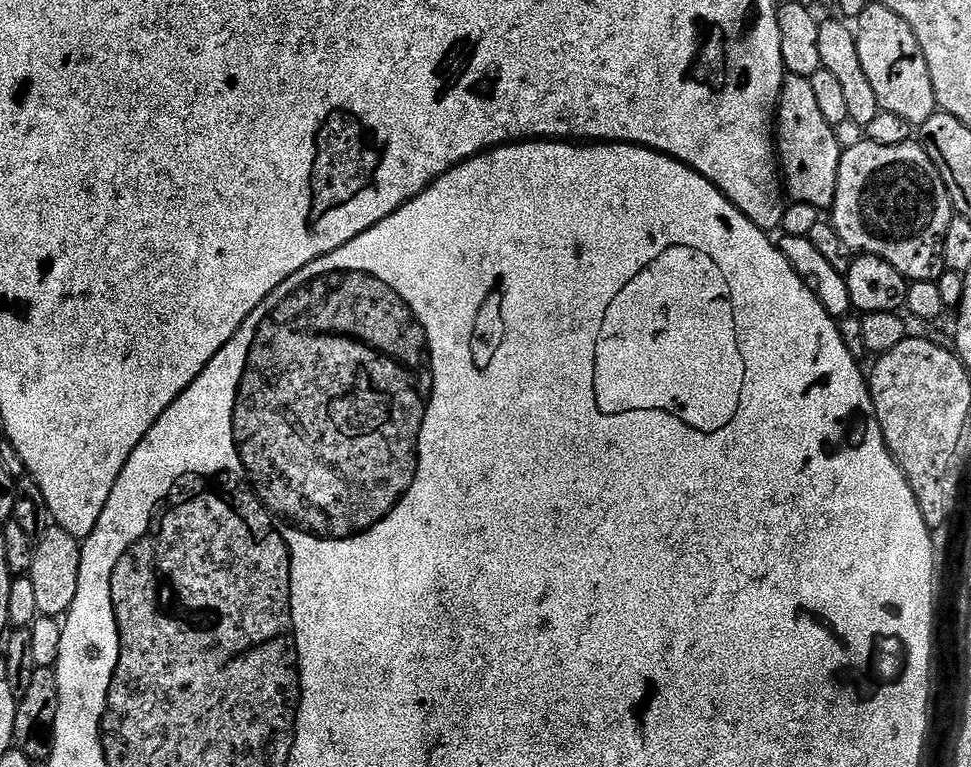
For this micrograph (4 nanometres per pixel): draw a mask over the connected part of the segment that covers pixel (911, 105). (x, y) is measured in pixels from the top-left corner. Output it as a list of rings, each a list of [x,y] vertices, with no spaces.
[[[873,2],[862,10],[860,16],[855,17],[854,31],[856,34],[856,45],[858,46],[858,59],[862,61],[862,70],[866,70],[866,78],[870,78],[870,87],[874,89],[874,94],[878,94],[878,102],[883,111],[890,114],[898,114],[898,118],[906,118],[906,122],[913,126],[925,124],[936,111],[936,95],[934,86],[930,82],[930,70],[926,58],[922,54],[922,46],[910,30],[910,26],[894,10],[890,10],[882,2]]]

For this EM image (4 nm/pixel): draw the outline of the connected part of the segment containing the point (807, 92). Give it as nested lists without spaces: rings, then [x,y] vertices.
[[[787,73],[780,91],[780,104],[776,108],[774,135],[782,184],[793,201],[806,202],[821,210],[831,209],[838,190],[838,166],[842,151],[836,132],[834,125],[826,122],[822,115],[811,79]]]

